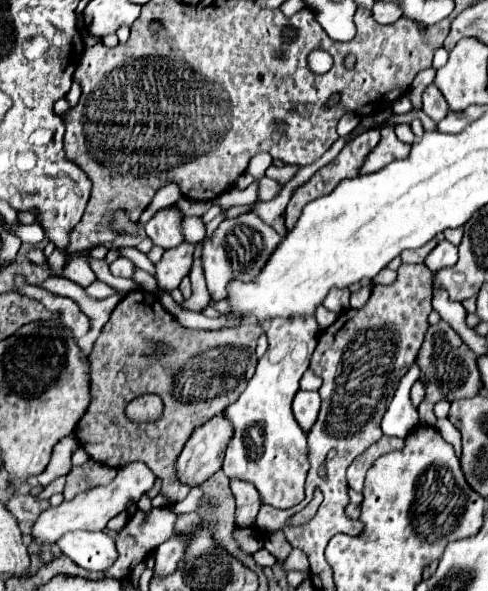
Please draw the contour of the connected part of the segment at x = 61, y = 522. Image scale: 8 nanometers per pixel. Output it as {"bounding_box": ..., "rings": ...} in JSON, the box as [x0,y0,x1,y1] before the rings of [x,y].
{"bounding_box":[30,461,156,547],"rings":[[[134,461],[134,463],[128,463],[128,465],[120,467],[116,479],[110,485],[84,491],[84,493],[76,495],[72,501],[62,501],[58,507],[48,507],[46,511],[42,511],[38,515],[38,519],[32,523],[32,529],[30,529],[32,543],[38,545],[38,547],[42,547],[42,545],[54,545],[58,541],[58,537],[62,537],[64,533],[78,531],[78,529],[102,531],[106,527],[106,523],[114,515],[118,515],[120,511],[126,509],[126,505],[128,505],[130,499],[138,501],[142,493],[150,491],[150,487],[154,485],[154,479],[156,479],[156,475],[142,461]]]}

